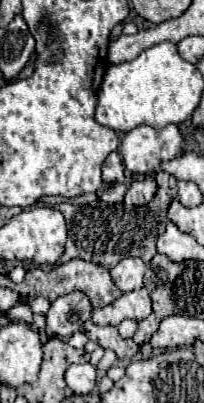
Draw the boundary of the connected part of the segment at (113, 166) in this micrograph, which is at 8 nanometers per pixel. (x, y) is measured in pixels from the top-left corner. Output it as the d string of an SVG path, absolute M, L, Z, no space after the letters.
M111 152L103 164L103 180L105 182L117 182L123 178L123 164L119 152Z

